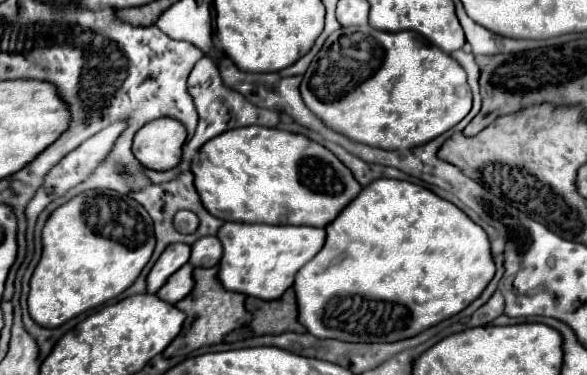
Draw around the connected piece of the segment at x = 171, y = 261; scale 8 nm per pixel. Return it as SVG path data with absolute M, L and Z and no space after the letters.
M183 243L169 245L153 265L151 273L147 275L147 293L157 293L157 289L161 289L165 281L189 261L189 253L191 253L189 245Z

